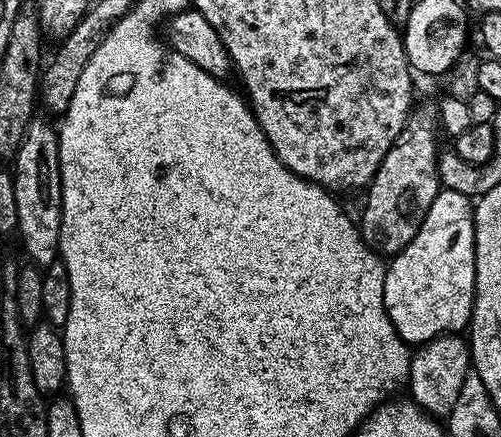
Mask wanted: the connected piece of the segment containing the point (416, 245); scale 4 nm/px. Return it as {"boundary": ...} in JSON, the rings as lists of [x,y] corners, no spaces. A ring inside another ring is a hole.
{"boundary":[[[443,189],[433,205],[429,205],[429,213],[425,213],[425,221],[421,221],[417,237],[413,237],[413,241],[409,241],[409,245],[405,245],[405,249],[387,263],[385,309],[404,343],[422,345],[441,335],[462,332],[470,324],[474,303],[475,208],[468,196]]]}

